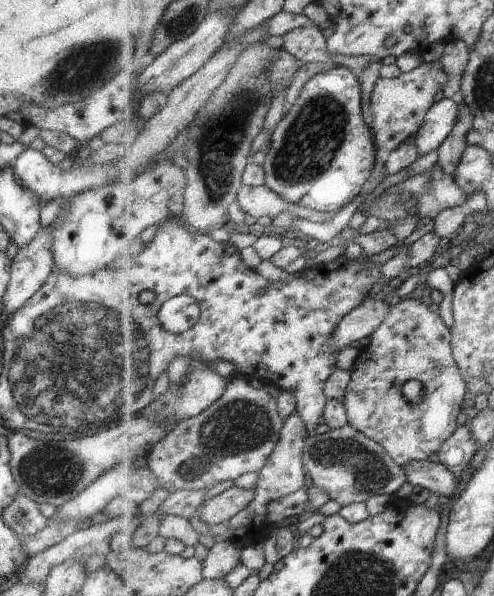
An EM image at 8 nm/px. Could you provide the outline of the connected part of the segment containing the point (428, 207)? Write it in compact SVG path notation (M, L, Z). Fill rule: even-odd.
M433 168L431 172L434 176L434 189L430 193L420 195L418 202L420 217L434 217L445 208L463 206L467 202L469 195L452 176L439 168Z

